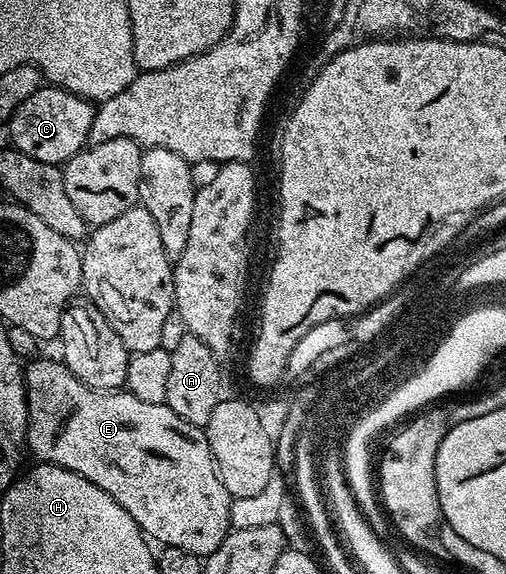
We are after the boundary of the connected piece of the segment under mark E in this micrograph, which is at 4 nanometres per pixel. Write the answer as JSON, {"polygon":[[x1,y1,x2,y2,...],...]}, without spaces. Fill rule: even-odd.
{"polygon":[[46,356,36,357,25,366,27,384,26,449,39,462,48,462,85,476,97,488,109,492,148,539,159,541,160,547,185,548,200,556,212,554,232,529,230,508,232,496,221,484,211,455,204,427,189,424,166,404,149,404,137,400,126,389,91,390,62,361]]}

